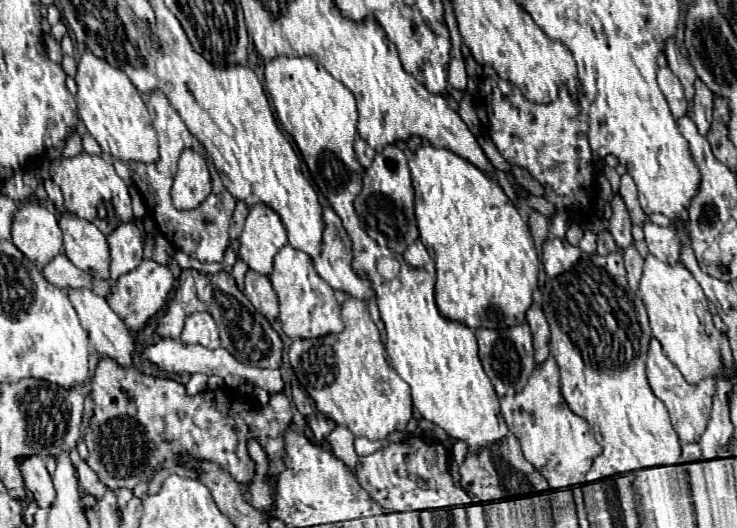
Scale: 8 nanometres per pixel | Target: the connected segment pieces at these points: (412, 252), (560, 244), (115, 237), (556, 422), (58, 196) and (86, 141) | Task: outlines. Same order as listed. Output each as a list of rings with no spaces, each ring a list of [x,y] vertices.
[[[416,240],[416,242],[404,252],[404,262],[410,264],[412,268],[424,268],[424,270],[428,270],[430,274],[436,272],[436,270],[434,270],[434,260],[428,256],[428,252],[426,252],[426,248],[424,248],[424,244],[422,244],[420,240]]]
[[[548,238],[542,244],[542,264],[550,278],[570,270],[580,258],[580,248],[572,246],[566,238]]]
[[[134,222],[120,224],[110,236],[110,280],[116,282],[122,274],[138,268],[142,262],[142,230]]]
[[[552,356],[538,364],[522,392],[504,396],[502,416],[508,430],[520,440],[524,458],[548,480],[550,488],[558,490],[586,484],[586,474],[592,468],[592,460],[602,454],[602,446],[596,442],[586,420],[570,412],[560,394],[558,366]]]
[[[50,178],[44,180],[44,188],[46,188],[48,198],[56,204],[56,208],[58,208],[60,212],[64,212],[64,204],[62,204],[62,192],[60,192],[60,188],[58,188]]]
[[[82,126],[82,128],[78,128],[78,132],[80,132],[80,136],[82,136],[84,152],[86,152],[86,154],[96,154],[96,156],[100,156],[100,154],[102,154],[102,152],[100,152],[100,146],[98,146],[98,142],[88,134],[88,130]]]

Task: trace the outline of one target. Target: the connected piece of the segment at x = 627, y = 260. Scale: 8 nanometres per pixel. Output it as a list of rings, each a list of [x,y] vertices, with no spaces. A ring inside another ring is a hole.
[[[628,246],[628,248],[624,250],[624,264],[626,264],[626,272],[628,272],[628,286],[630,286],[632,290],[638,290],[644,258],[636,252],[634,246]]]

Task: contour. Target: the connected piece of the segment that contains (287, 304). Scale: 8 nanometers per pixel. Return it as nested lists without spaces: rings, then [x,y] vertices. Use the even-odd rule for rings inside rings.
[[[284,246],[274,258],[274,272],[270,274],[272,288],[280,300],[280,322],[282,330],[290,338],[320,338],[326,334],[338,334],[344,330],[344,322],[340,320],[340,304],[334,298],[334,290],[314,272],[312,258],[292,248]]]

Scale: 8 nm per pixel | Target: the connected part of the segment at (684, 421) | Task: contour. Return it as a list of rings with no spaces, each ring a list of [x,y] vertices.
[[[656,338],[650,340],[650,350],[648,350],[648,360],[646,360],[646,376],[652,392],[666,404],[672,426],[678,432],[678,438],[682,444],[692,444],[698,442],[700,436],[706,430],[706,424],[710,420],[710,408],[712,408],[712,398],[714,398],[714,388],[716,388],[716,376],[708,376],[700,380],[698,384],[686,382],[686,378],[678,372],[678,368],[666,358],[662,352],[662,346]]]

